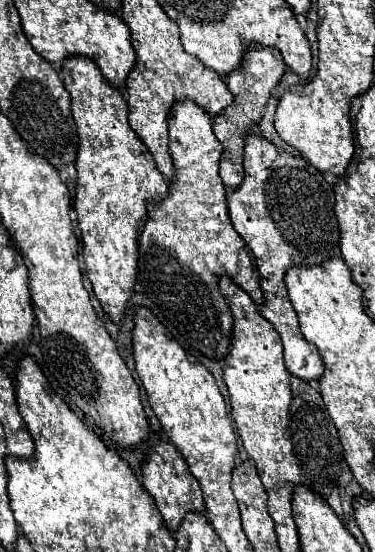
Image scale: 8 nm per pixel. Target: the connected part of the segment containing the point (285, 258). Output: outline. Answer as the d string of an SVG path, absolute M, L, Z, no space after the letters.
M252 132L246 136L244 148L244 182L228 194L228 212L234 230L244 238L256 260L260 288L266 298L260 314L282 338L286 370L306 382L320 380L324 372L322 356L300 332L284 274L290 266L318 266L332 256L340 258L340 230L334 214L332 186L304 158L292 156Z

